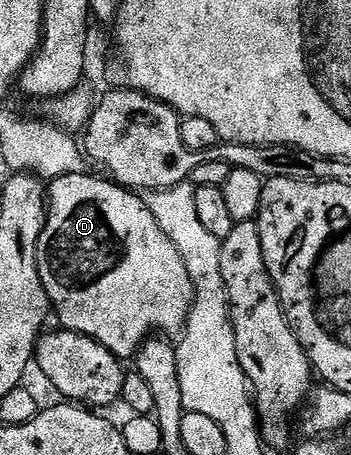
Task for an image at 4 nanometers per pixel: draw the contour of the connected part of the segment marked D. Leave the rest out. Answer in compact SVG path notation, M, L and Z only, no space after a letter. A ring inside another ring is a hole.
M89 173L58 177L50 183L46 191L48 219L38 241L38 273L63 330L90 337L110 349L117 359L128 361L157 333L183 332L192 312L194 292L178 249L162 233L143 198L111 178L103 178Z

